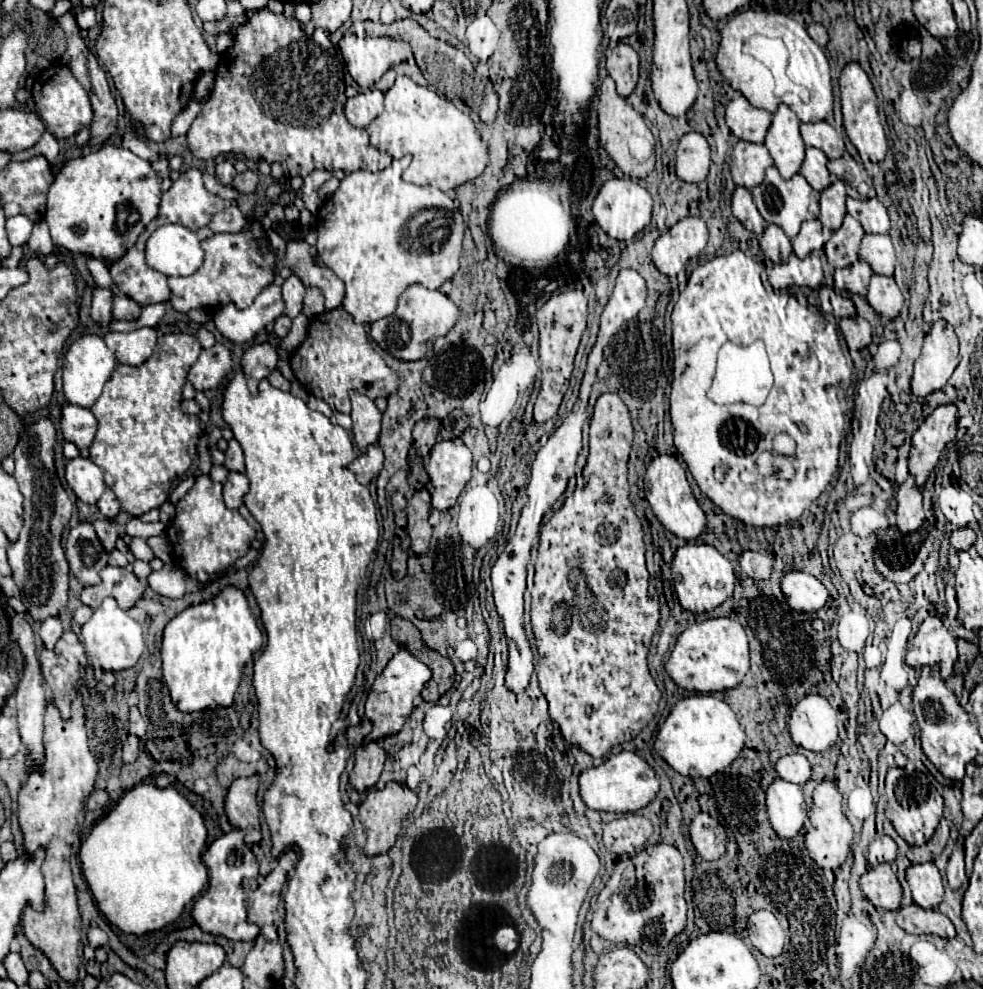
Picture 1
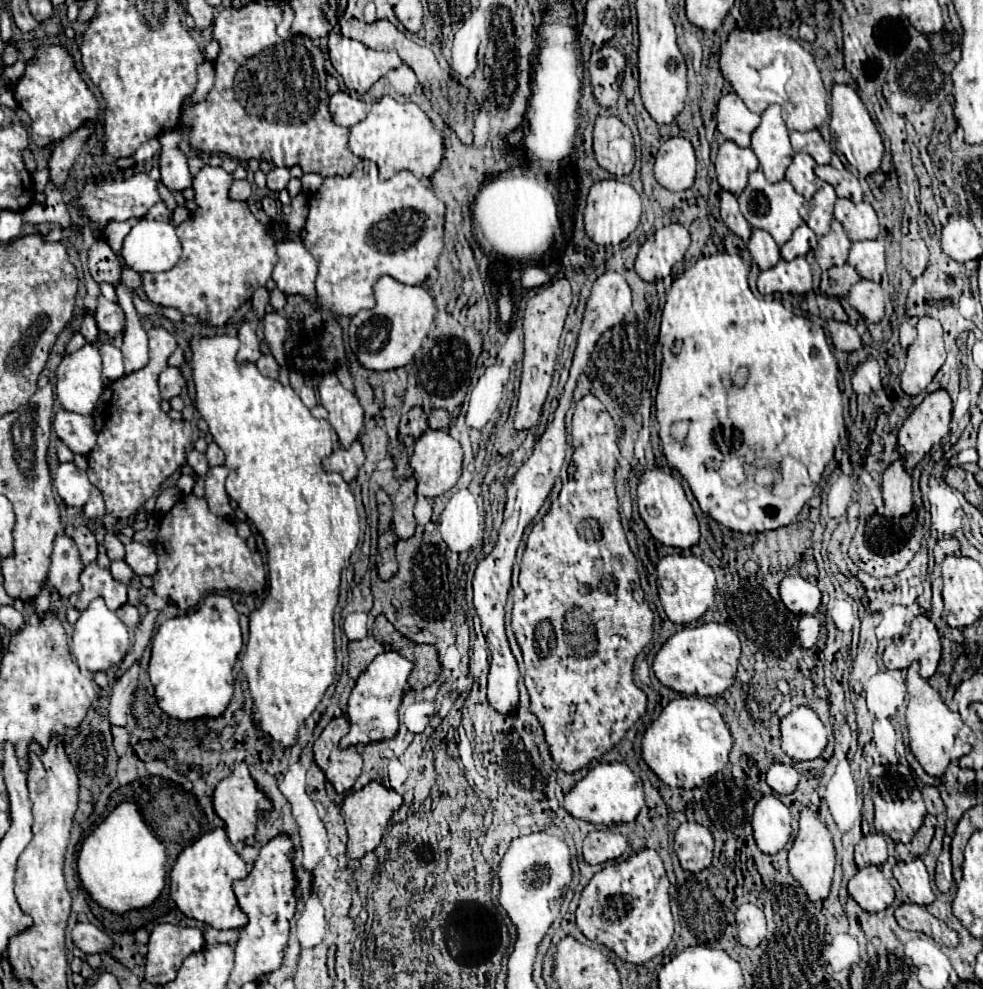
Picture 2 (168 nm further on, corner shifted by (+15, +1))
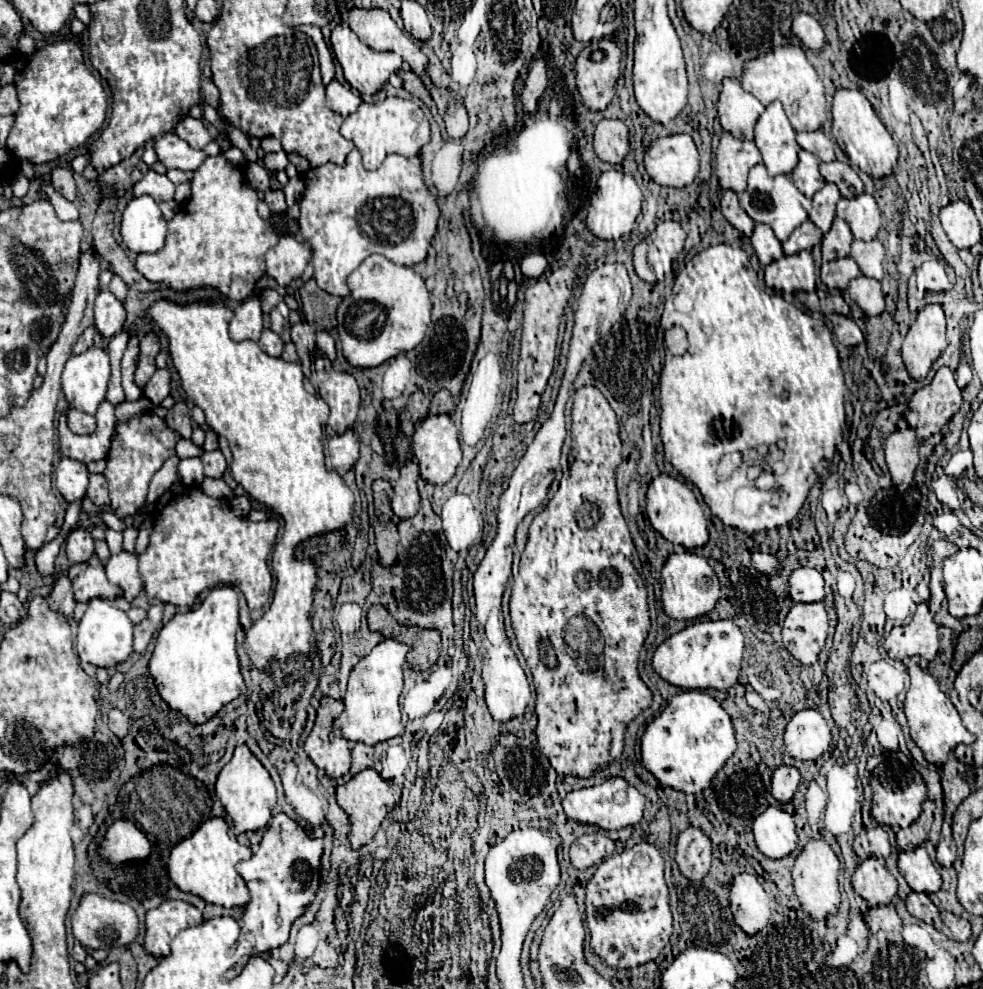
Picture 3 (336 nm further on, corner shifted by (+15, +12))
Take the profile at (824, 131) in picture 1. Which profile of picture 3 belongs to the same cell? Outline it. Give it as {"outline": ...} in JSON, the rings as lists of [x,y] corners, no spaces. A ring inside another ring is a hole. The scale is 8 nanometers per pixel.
{"outline":[[[822,130],[796,132],[796,142],[804,150],[810,150],[812,154],[816,154],[822,162],[832,162],[834,160],[834,142]]]}

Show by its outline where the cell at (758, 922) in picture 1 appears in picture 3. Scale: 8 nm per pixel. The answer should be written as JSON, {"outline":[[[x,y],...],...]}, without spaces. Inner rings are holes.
{"outline":[[[740,874],[732,882],[730,890],[730,908],[734,914],[734,922],[746,932],[760,932],[770,918],[770,898],[756,880],[756,876]]]}

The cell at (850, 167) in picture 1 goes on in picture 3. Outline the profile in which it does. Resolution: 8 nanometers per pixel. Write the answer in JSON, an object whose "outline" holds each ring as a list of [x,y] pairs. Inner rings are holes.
{"outline":[[[838,160],[822,162],[820,174],[824,176],[826,182],[834,182],[844,198],[854,198],[854,196],[862,194],[862,190],[864,190],[860,176],[846,162],[838,162]]]}

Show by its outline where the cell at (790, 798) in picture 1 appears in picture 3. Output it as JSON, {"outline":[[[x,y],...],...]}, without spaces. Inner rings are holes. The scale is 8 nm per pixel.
{"outline":[[[768,806],[760,816],[756,816],[752,830],[760,852],[768,858],[782,858],[796,846],[794,818],[780,806]]]}

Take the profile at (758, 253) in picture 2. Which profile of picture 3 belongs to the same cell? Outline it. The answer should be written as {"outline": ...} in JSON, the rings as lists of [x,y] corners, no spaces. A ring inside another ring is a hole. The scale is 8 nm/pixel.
{"outline":[[[756,224],[750,242],[752,242],[762,266],[766,266],[774,260],[780,260],[784,256],[782,244],[780,244],[780,240],[776,240],[776,236],[768,224]]]}

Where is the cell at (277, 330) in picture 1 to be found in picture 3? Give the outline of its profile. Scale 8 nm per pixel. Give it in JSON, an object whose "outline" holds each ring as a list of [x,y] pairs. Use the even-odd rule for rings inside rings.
{"outline":[[[280,302],[280,304],[270,312],[270,330],[276,332],[276,334],[282,338],[284,344],[290,342],[290,324],[288,324],[288,314],[290,314],[290,310],[288,310],[286,302]]]}

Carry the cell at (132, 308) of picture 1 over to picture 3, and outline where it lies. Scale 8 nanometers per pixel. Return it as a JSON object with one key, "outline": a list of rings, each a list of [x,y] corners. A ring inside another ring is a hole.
{"outline":[[[100,290],[94,302],[94,324],[102,336],[114,336],[122,330],[126,320],[124,304],[110,292]]]}

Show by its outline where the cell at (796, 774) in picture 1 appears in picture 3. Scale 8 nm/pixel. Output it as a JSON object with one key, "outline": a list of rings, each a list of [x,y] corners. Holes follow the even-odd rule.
{"outline":[[[778,766],[772,774],[772,796],[778,800],[778,802],[788,802],[796,788],[798,788],[798,782],[800,782],[800,772],[796,766]]]}

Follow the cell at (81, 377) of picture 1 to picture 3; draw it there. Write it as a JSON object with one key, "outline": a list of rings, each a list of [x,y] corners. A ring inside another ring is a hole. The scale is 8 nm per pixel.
{"outline":[[[88,348],[68,358],[62,372],[62,390],[68,404],[86,414],[96,414],[98,404],[106,398],[110,378],[108,354],[100,348]]]}

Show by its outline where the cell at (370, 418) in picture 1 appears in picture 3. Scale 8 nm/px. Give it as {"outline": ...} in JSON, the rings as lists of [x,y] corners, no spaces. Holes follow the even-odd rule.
{"outline":[[[318,356],[314,360],[314,366],[318,394],[330,406],[328,424],[336,434],[344,434],[356,422],[360,408],[360,388],[354,376],[346,372],[336,372],[332,362],[324,356]]]}

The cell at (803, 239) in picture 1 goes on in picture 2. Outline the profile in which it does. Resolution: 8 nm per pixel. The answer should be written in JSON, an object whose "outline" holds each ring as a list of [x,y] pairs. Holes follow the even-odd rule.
{"outline":[[[806,225],[798,227],[794,231],[792,239],[780,249],[782,259],[784,261],[792,261],[792,259],[796,259],[800,255],[806,255],[812,249],[810,241],[818,241],[816,234],[811,229],[808,229]]]}

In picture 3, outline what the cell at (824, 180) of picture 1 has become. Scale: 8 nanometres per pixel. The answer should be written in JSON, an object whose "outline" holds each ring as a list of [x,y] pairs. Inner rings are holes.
{"outline":[[[800,150],[798,152],[798,166],[790,172],[796,188],[808,198],[812,198],[812,194],[826,184],[826,180],[818,172],[818,164],[820,164],[820,160],[812,152]]]}

